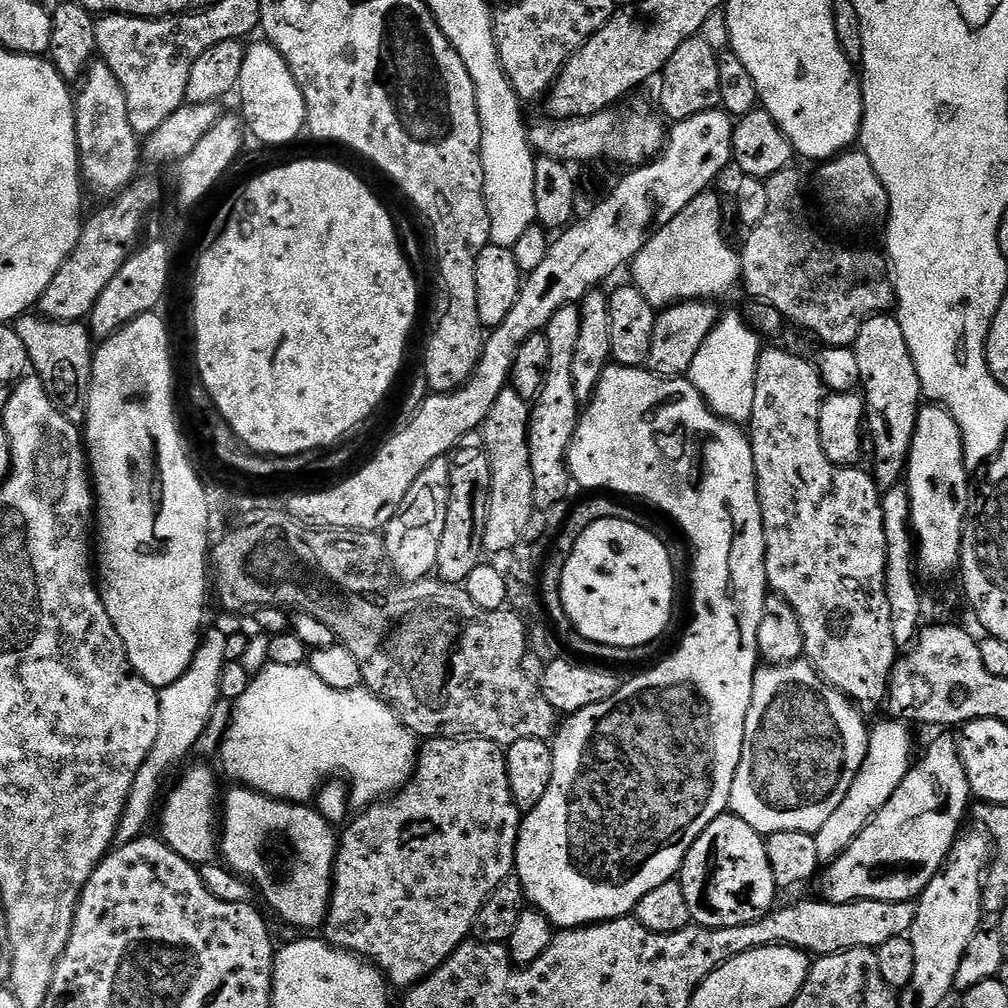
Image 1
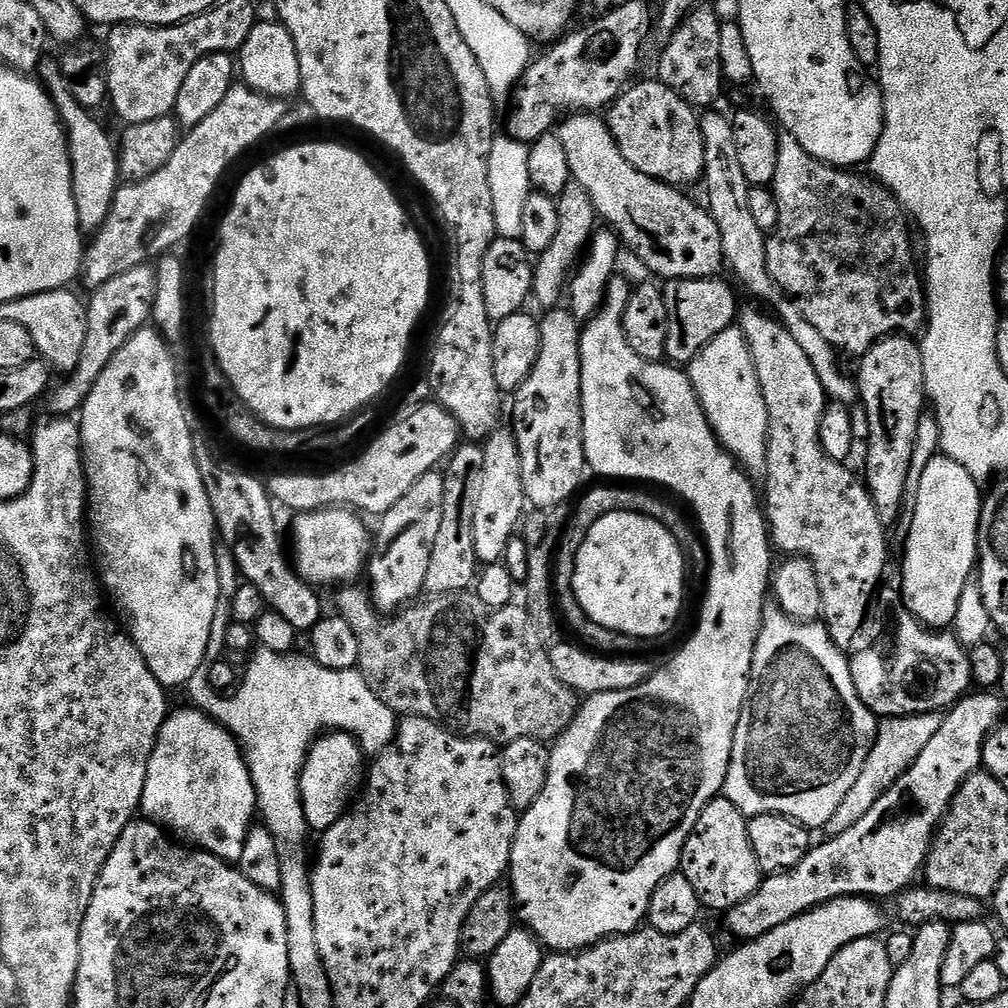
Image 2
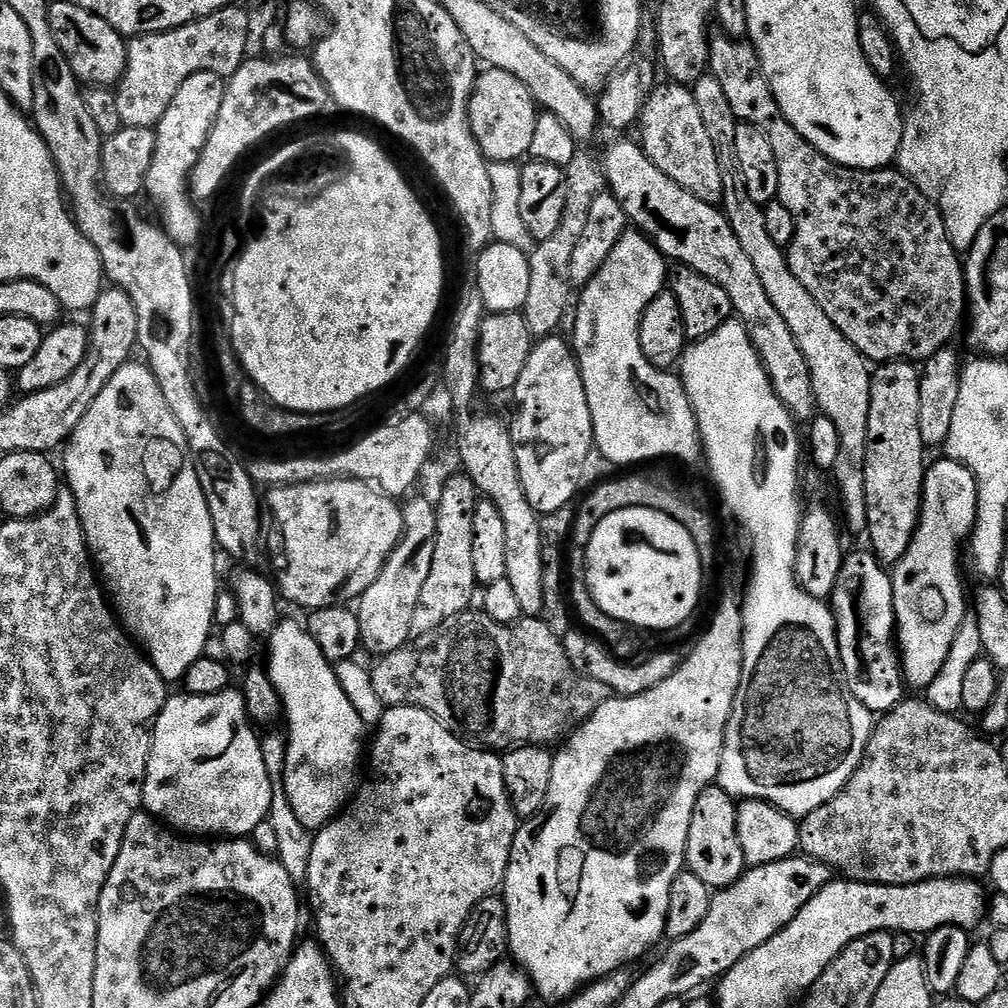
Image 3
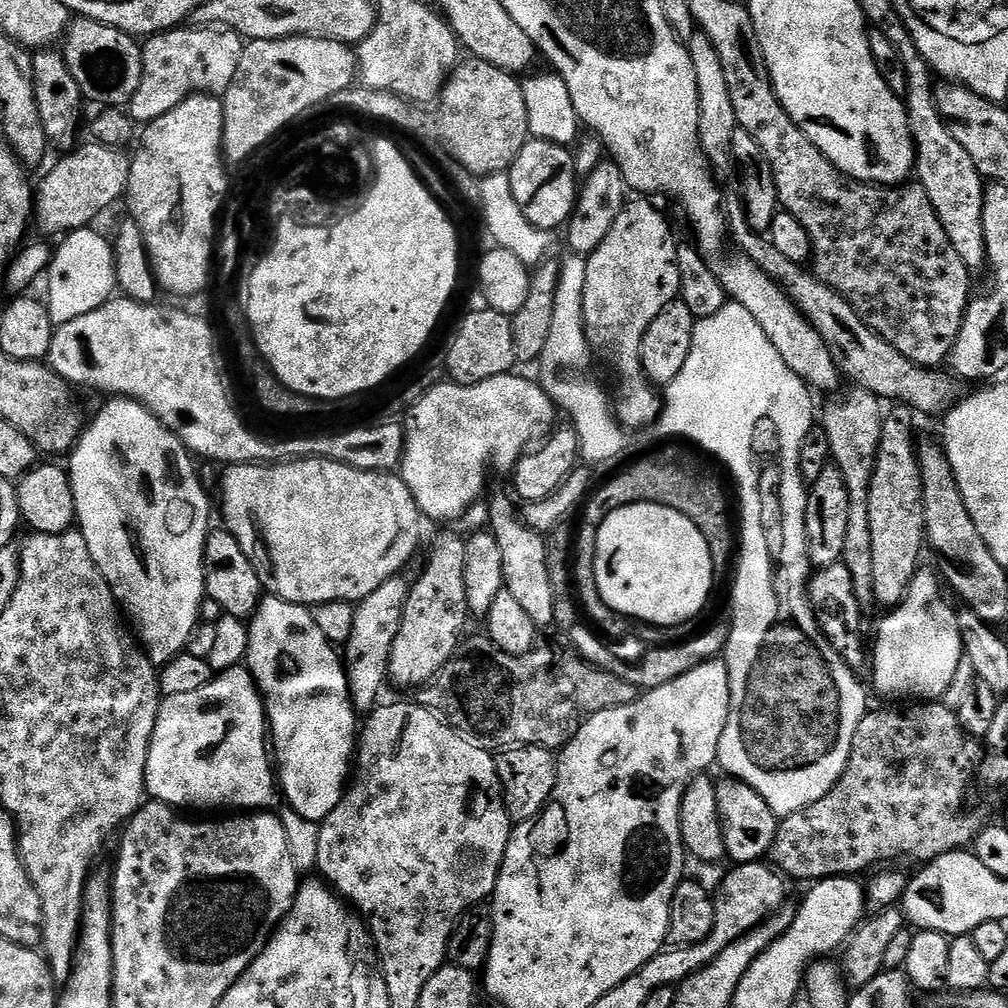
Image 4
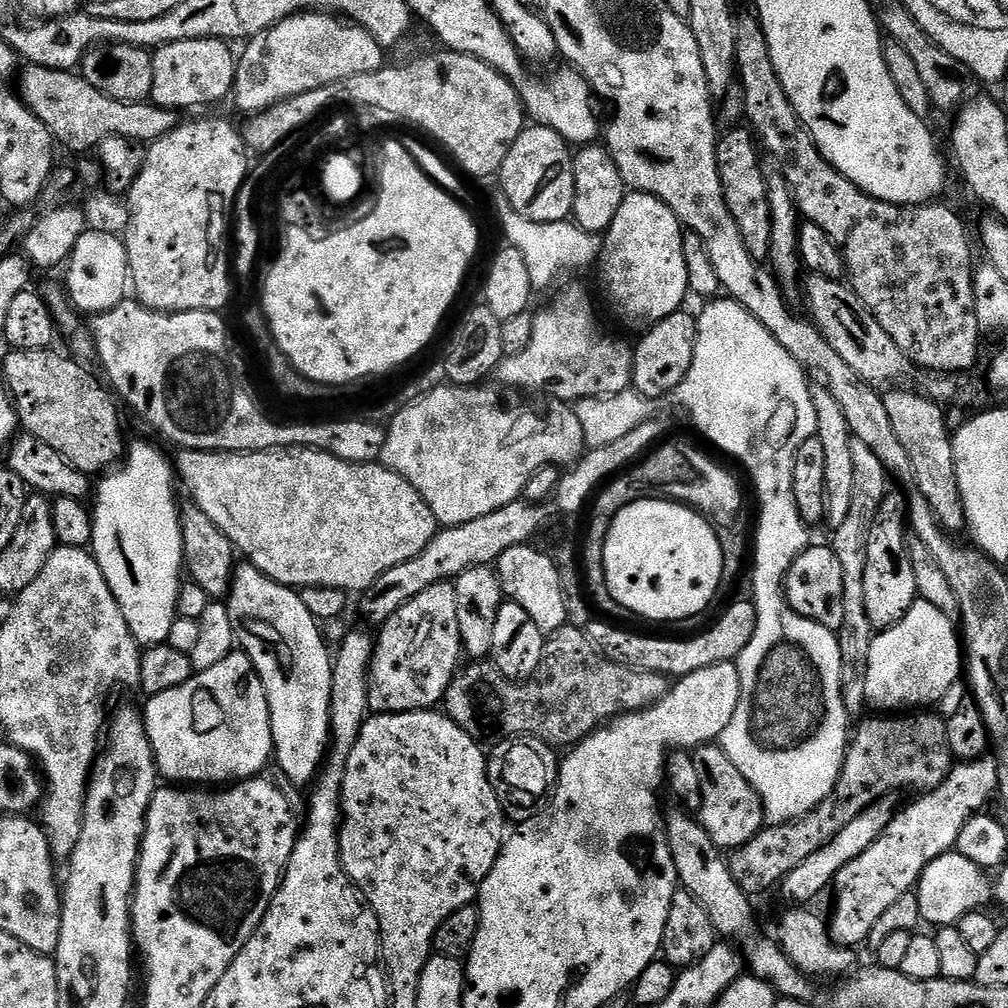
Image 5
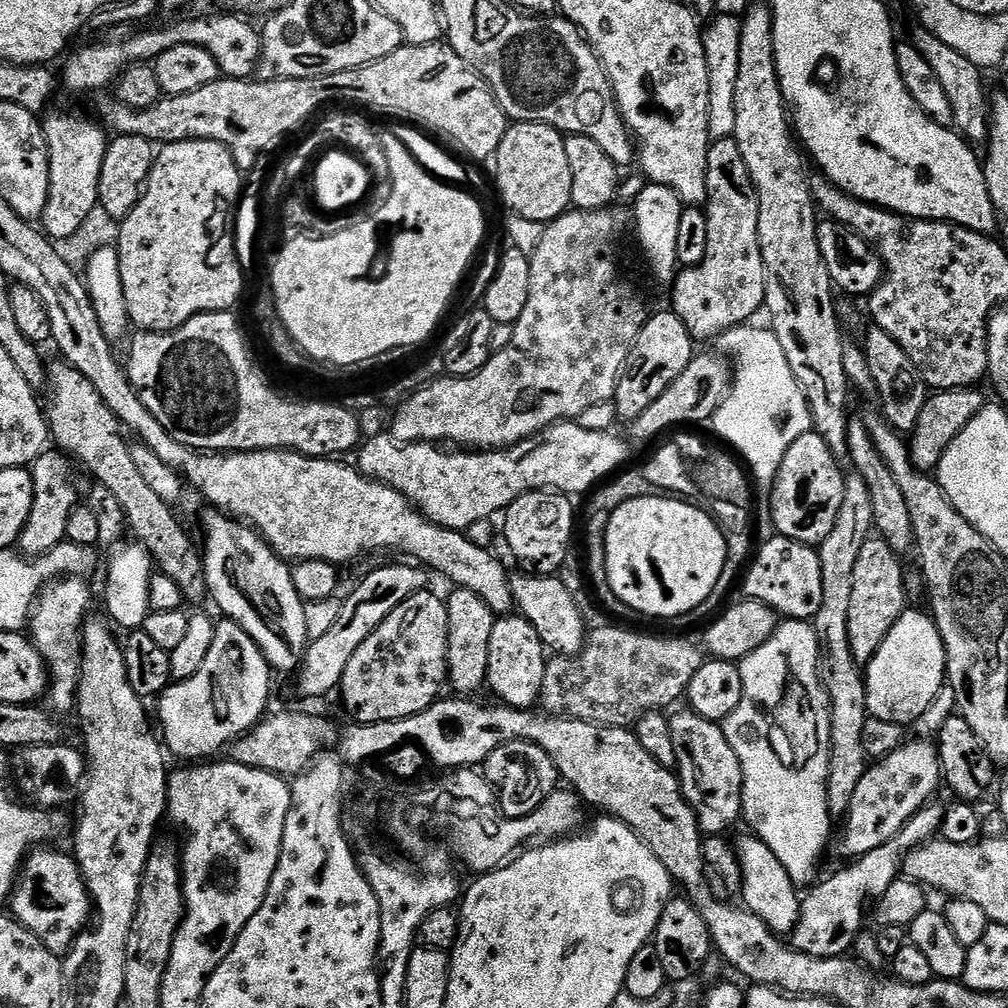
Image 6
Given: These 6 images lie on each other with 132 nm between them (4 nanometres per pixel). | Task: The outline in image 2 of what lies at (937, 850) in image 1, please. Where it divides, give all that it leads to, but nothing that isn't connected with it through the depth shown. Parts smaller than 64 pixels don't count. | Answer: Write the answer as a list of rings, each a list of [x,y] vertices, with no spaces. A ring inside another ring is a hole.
[[[976,690],[947,709],[943,717],[945,720],[940,725],[938,723],[935,725],[930,742],[926,742],[926,750],[918,754],[916,761],[901,774],[898,782],[894,782],[894,786],[890,786],[890,790],[886,790],[886,794],[882,794],[882,798],[878,798],[872,809],[858,822],[854,822],[850,830],[825,839],[825,844],[817,843],[809,848],[802,862],[798,862],[798,866],[785,872],[765,875],[760,881],[758,890],[750,894],[746,902],[738,902],[738,906],[728,911],[726,914],[728,928],[737,936],[737,941],[756,940],[770,930],[798,918],[804,912],[809,912],[811,908],[837,900],[839,896],[892,898],[896,893],[903,892],[909,887],[915,881],[912,879],[921,875],[923,866],[928,861],[928,851],[932,848],[936,829],[948,813],[948,805],[956,797],[956,792],[964,779],[981,767],[984,758],[984,740],[993,730],[1000,727],[1005,719],[1004,704],[1006,704],[1005,697],[995,691]]]

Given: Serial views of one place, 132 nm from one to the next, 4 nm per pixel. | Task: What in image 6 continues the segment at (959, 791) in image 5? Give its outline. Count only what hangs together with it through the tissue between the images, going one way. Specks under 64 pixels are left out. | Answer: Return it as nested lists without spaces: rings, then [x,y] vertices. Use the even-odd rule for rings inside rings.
[[[929,802],[925,808],[918,810],[918,814],[914,814],[914,818],[910,818],[910,822],[906,822],[906,826],[902,826],[902,830],[894,838],[890,838],[890,842],[886,842],[882,846],[878,846],[878,850],[874,850],[870,854],[853,859],[849,868],[840,868],[833,876],[825,875],[805,895],[800,902],[800,918],[796,923],[796,928],[790,934],[791,947],[802,954],[810,954],[814,958],[834,958],[835,956],[844,956],[853,951],[856,939],[862,934],[860,928],[864,924],[864,907],[870,901],[875,902],[880,899],[882,894],[886,894],[886,890],[901,875],[904,866],[904,857],[908,853],[913,852],[919,844],[927,844],[941,831],[945,805],[937,802]]]

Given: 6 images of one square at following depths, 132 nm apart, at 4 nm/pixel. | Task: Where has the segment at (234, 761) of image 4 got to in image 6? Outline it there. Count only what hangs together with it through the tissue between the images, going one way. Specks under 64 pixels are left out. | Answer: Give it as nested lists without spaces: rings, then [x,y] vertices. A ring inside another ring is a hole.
[[[221,619],[216,626],[214,646],[210,646],[210,654],[206,654],[206,662],[202,662],[202,670],[185,680],[169,684],[168,689],[160,693],[160,724],[164,727],[162,740],[167,751],[173,757],[181,756],[184,762],[200,762],[212,758],[215,752],[227,749],[236,743],[259,722],[269,711],[268,695],[272,692],[273,669],[268,667],[268,659],[262,650],[246,632],[233,620]]]

